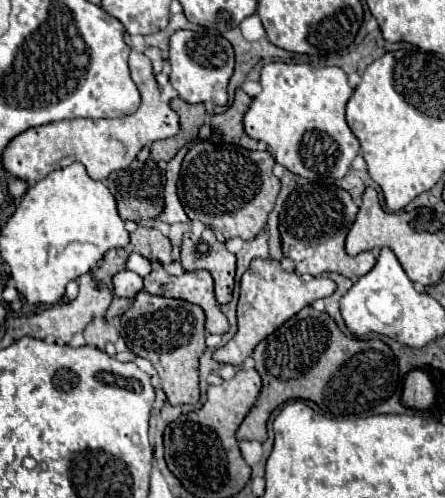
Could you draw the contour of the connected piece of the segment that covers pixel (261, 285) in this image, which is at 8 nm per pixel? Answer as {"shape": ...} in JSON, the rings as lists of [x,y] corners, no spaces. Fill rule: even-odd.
{"shape":[[[253,260],[249,270],[241,278],[241,294],[237,304],[237,334],[221,348],[213,352],[213,360],[227,362],[233,366],[241,366],[247,356],[251,356],[253,348],[273,334],[281,324],[285,324],[291,316],[295,316],[301,308],[309,306],[317,298],[331,296],[335,292],[335,282],[325,276],[317,278],[301,278],[295,272],[283,272],[279,262],[273,260]]]}

